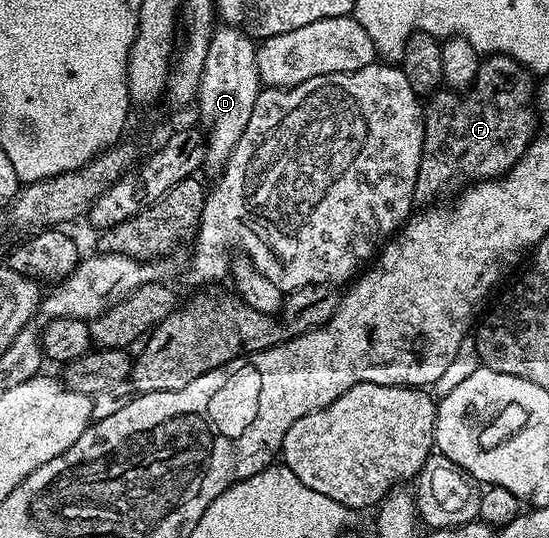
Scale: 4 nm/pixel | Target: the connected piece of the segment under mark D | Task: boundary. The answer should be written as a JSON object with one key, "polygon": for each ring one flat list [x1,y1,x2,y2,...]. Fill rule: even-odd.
{"polygon":[[217,26,209,41,204,70,201,72,201,81,198,84,196,106,198,105,200,117,206,124,203,166,207,170,212,170,212,173,219,172,226,165,252,117,252,109,262,89,255,63,256,53,255,40,237,26]]}

